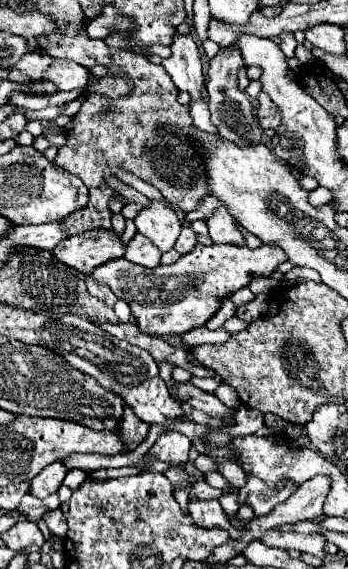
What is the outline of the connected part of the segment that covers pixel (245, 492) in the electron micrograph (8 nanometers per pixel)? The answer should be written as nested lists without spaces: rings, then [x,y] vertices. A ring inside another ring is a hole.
[[[245,471],[245,485],[239,489],[239,505],[247,503],[253,507],[255,515],[267,515],[271,513],[279,503],[287,501],[301,485],[295,481],[285,481],[281,487],[267,487],[263,479],[255,477],[253,473]]]

